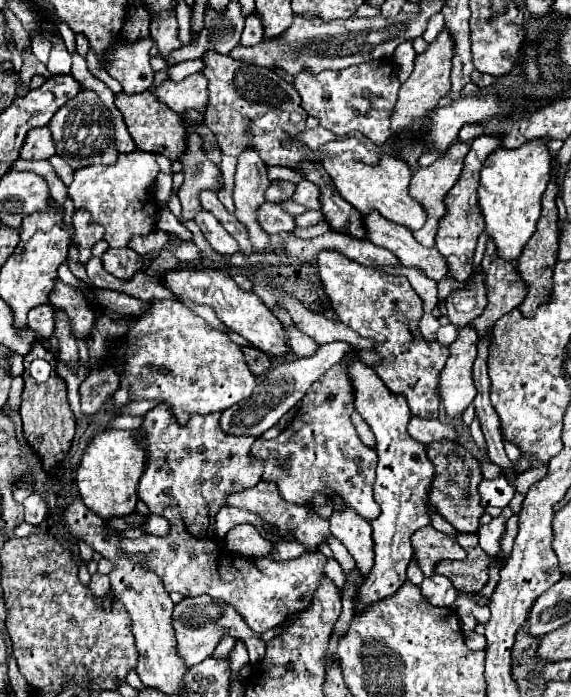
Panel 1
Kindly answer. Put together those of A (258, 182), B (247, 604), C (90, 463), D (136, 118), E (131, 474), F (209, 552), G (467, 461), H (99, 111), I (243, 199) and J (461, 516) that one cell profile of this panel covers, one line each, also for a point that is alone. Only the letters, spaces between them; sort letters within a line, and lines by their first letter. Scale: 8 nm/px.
A I
B F
C E
D
G J
H

